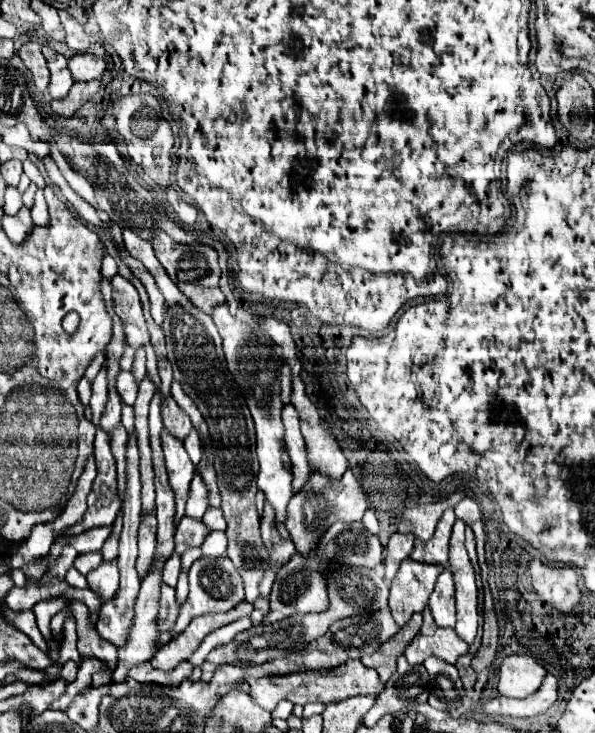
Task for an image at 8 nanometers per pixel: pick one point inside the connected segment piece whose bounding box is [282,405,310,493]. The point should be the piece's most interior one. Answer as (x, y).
(295, 443)

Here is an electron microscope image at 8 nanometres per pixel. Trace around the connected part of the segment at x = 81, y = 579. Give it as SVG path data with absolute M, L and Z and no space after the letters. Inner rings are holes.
M74 567L66 573L66 581L68 581L68 585L72 585L72 587L78 587L78 589L86 589L88 587L88 581L86 581L86 577L84 575L80 575Z

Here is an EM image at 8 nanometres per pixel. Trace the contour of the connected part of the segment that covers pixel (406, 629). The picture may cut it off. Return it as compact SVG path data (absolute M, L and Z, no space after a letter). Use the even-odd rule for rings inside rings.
M418 613L392 639L388 639L378 651L374 651L372 655L362 657L360 661L366 667L376 669L378 675L380 675L380 681L386 683L390 679L390 675L396 671L396 659L398 659L398 655L402 655L404 647L418 635L420 625L422 625L422 615Z

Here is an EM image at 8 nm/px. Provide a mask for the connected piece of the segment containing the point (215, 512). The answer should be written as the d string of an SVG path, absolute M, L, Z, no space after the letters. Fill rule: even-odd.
M210 507L210 509L204 513L202 521L206 523L208 529L220 529L220 531L226 529L226 521L224 521L224 517L222 517L222 509Z

